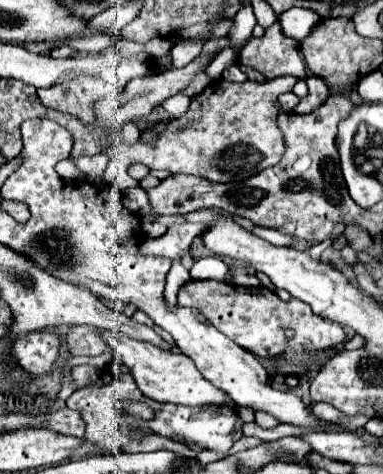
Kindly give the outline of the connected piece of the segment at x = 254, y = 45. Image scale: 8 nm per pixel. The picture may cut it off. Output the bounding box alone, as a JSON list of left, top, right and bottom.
[237,22,305,80]

